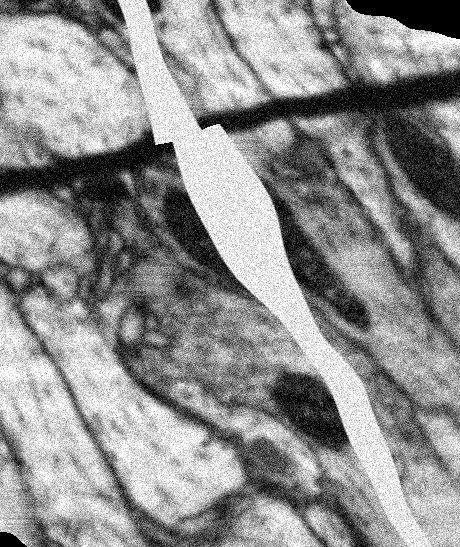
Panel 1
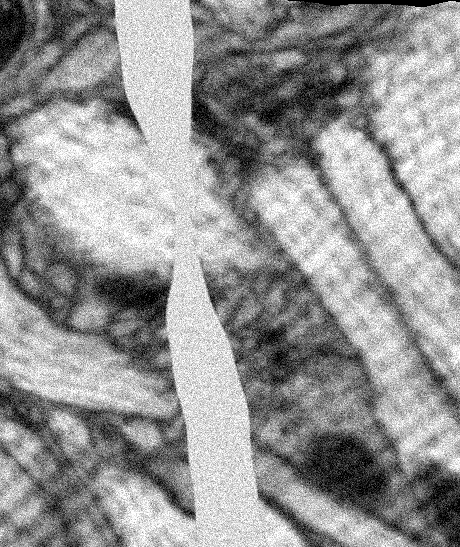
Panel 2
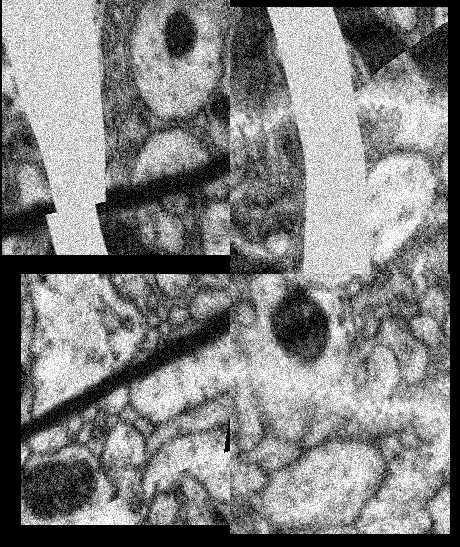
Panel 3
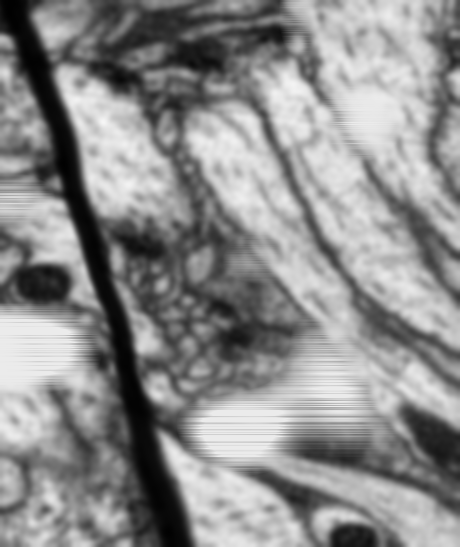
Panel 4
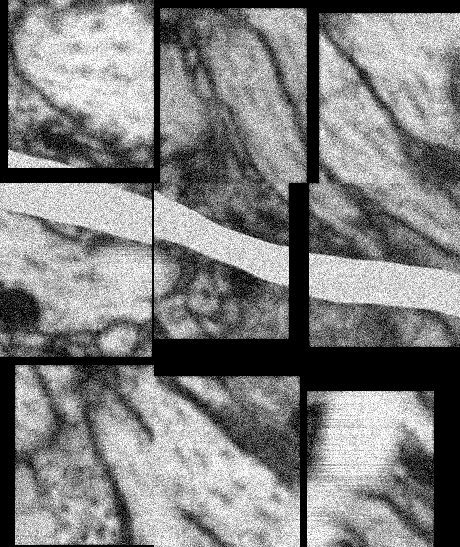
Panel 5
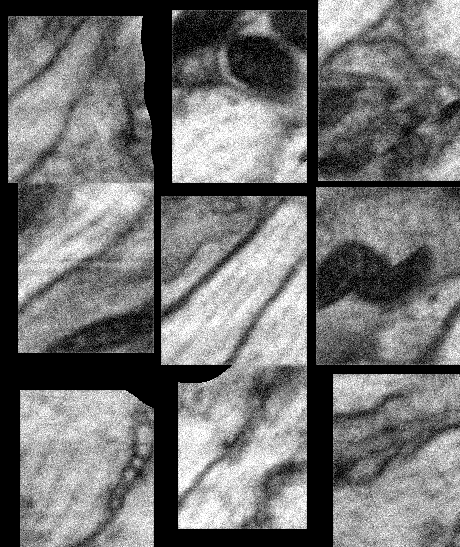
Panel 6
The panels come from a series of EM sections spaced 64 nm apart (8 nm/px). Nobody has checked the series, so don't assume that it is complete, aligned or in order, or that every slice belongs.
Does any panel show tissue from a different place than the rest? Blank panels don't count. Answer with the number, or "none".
3

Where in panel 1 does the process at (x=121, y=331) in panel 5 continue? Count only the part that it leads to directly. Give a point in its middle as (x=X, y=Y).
(x=61, y=281)

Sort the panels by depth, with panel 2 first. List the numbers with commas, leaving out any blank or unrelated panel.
2, 4, 5, 6, 1

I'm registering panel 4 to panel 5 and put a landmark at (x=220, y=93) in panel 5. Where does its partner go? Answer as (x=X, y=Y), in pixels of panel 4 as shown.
(x=185, y=153)

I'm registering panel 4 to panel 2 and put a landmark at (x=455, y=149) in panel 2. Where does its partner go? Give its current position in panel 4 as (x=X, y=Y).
(x=397, y=104)

